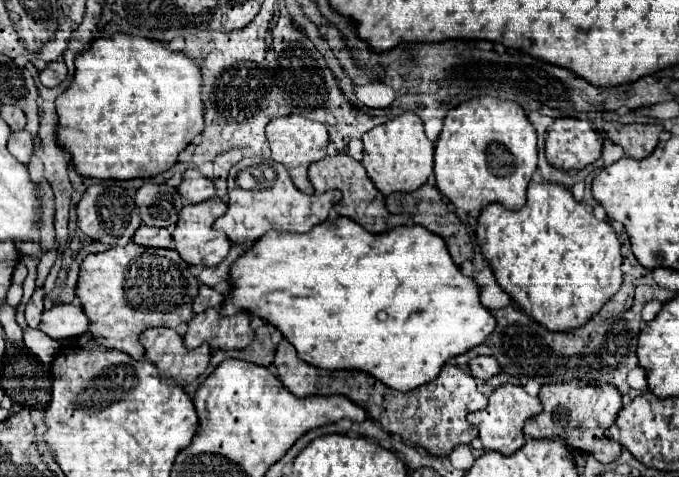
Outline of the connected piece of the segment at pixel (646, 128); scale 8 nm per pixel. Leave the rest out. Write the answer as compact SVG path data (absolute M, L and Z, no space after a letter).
M605 122L603 130L607 136L619 144L627 156L631 158L647 158L657 142L659 134L663 132L661 124L619 124L619 122Z

